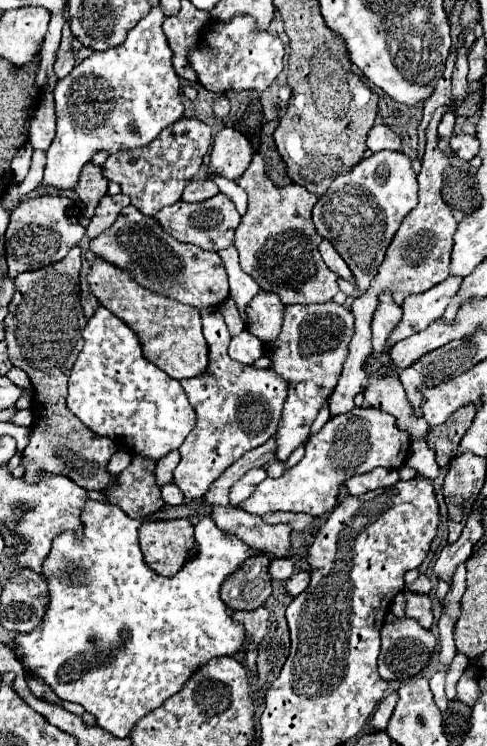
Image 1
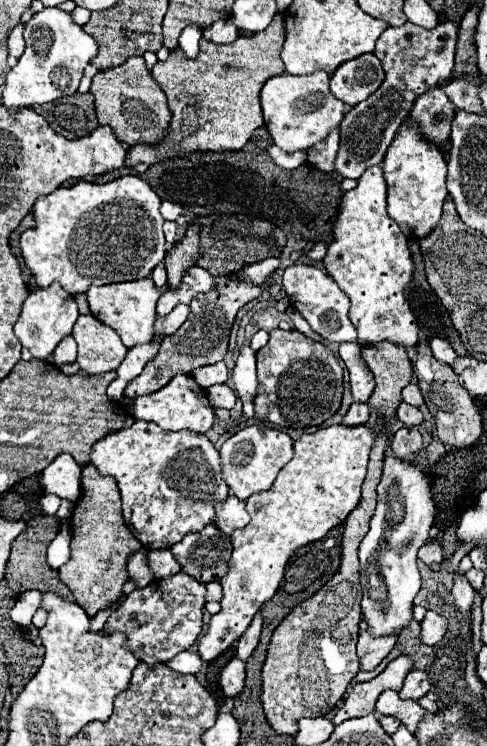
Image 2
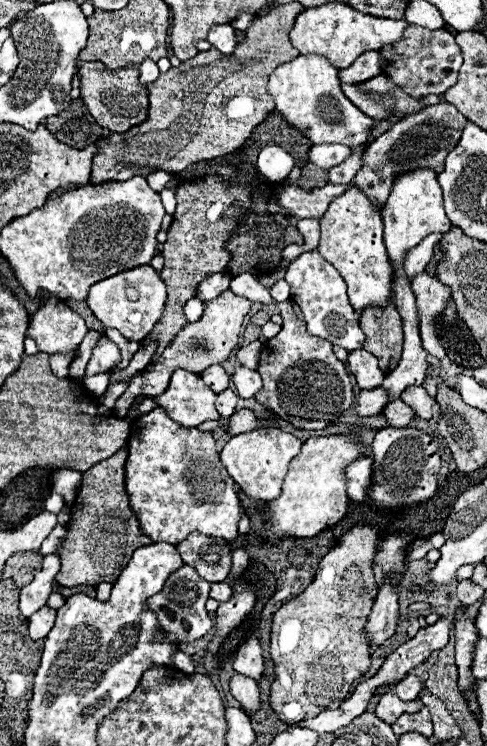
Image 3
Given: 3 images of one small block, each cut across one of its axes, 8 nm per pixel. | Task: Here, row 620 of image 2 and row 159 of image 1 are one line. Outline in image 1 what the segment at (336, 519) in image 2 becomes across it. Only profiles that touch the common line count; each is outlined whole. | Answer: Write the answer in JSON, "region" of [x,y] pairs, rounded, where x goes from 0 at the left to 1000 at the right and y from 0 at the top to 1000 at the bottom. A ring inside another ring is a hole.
{"region":[[[456,172],[439,182],[423,239],[460,236],[472,241],[489,241],[501,233],[505,223],[513,223],[517,206],[522,201],[513,190],[489,174]]]}

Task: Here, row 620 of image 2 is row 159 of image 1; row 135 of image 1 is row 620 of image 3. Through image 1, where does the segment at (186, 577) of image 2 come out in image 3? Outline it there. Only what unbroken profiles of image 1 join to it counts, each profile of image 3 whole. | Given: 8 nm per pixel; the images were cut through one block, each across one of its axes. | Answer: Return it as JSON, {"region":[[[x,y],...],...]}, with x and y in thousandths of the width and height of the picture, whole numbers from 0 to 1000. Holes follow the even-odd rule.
{"region":[[[374,759],[361,767],[349,769],[341,777],[333,794],[324,794],[316,802],[304,804],[304,812],[324,823],[329,839],[341,845],[349,858],[357,861],[386,861],[386,858],[407,858],[415,855],[431,842],[435,842],[435,828],[423,820],[423,804],[431,796],[431,780],[415,777],[398,761]]]}

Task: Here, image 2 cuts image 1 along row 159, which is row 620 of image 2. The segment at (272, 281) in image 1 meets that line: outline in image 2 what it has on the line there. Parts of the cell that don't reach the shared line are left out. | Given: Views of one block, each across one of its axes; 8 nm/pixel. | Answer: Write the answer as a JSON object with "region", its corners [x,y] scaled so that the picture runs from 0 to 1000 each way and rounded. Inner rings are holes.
{"region":[[[526,823],[517,836],[509,839],[509,845],[493,853],[489,858],[489,866],[485,866],[485,879],[493,885],[509,885],[517,879],[517,874],[526,871],[530,866],[530,858],[534,858],[534,842],[538,842],[538,826]]]}

